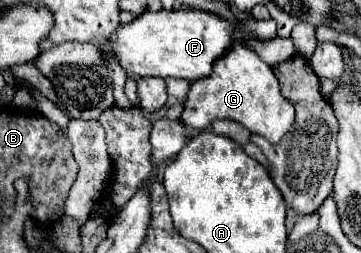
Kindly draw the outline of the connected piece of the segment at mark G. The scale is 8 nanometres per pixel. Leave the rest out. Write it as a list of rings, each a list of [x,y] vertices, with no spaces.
[[[232,48],[226,58],[216,62],[212,74],[192,84],[188,100],[184,102],[182,122],[188,128],[206,130],[216,120],[232,120],[246,126],[252,134],[264,136],[270,144],[278,144],[294,124],[296,110],[280,92],[280,82],[272,68],[260,60],[260,56],[246,48]]]

